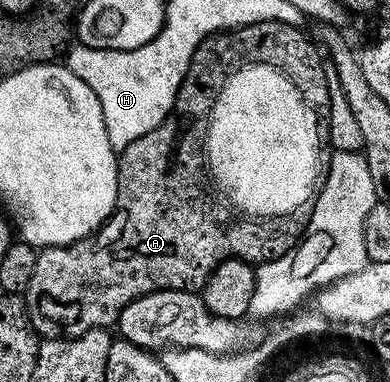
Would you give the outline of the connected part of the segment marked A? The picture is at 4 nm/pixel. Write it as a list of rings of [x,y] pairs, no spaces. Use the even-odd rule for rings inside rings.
[[[253,22],[230,31],[217,32],[200,43],[177,91],[171,115],[148,134],[134,139],[118,154],[115,212],[95,230],[93,236],[82,237],[80,241],[68,245],[48,245],[38,250],[33,275],[25,290],[25,300],[31,325],[40,338],[74,338],[85,335],[90,329],[107,329],[118,322],[119,313],[133,303],[133,299],[162,289],[198,294],[221,263],[246,261],[258,267],[266,261],[288,256],[289,251],[303,240],[305,221],[299,215],[264,217],[261,223],[249,223],[253,225],[226,225],[227,217],[219,206],[220,198],[211,189],[212,194],[207,190],[209,181],[205,176],[204,152],[207,121],[214,101],[221,94],[227,77],[245,65],[267,64],[279,69],[296,85],[297,91],[316,113],[329,113],[329,69],[316,42],[302,31],[300,26],[287,22]]]

